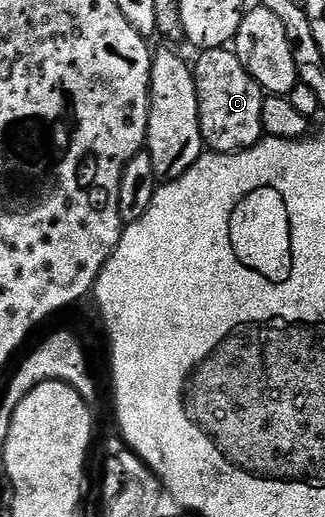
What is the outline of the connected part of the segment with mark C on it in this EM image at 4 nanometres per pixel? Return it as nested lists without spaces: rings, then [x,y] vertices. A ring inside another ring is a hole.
[[[207,48],[197,53],[198,61],[193,61],[196,94],[200,106],[200,126],[205,147],[211,152],[242,152],[251,148],[263,139],[262,130],[262,102],[264,91],[252,74],[241,65],[240,58],[234,50],[225,48]]]

